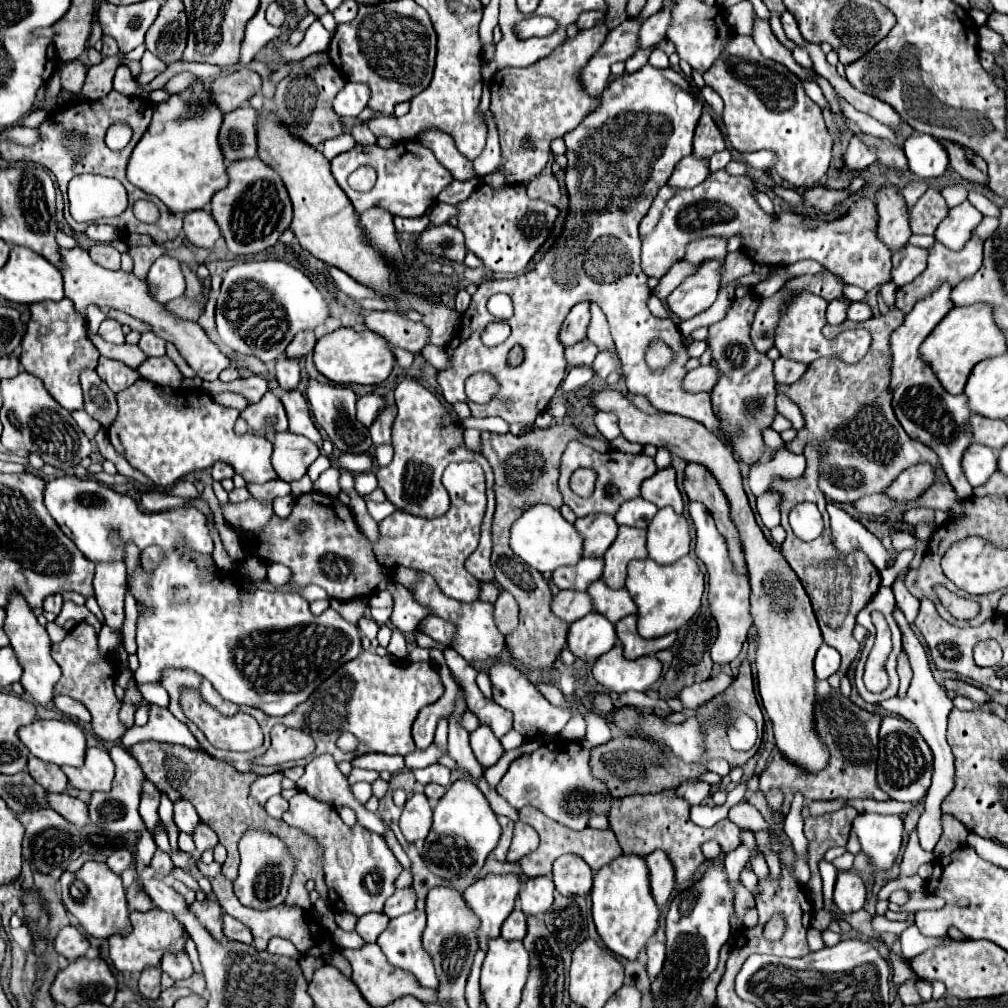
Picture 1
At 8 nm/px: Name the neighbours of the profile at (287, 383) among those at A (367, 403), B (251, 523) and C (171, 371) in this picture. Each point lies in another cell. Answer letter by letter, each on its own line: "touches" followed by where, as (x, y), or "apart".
A: apart
B: apart
C: apart

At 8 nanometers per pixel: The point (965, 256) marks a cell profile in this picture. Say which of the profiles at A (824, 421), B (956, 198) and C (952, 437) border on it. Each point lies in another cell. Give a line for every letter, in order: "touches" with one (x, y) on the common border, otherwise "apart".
A: touches (899, 310)
B: apart
C: touches (929, 294)

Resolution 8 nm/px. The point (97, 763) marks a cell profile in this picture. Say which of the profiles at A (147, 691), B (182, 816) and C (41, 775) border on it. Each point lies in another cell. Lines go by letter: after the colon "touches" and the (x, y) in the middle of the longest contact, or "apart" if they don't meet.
A: apart
B: apart
C: touches (65, 775)

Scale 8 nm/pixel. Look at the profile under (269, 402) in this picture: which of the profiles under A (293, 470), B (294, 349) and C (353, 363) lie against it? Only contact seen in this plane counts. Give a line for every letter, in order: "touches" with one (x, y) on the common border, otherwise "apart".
A: touches (279, 431)
B: apart
C: apart

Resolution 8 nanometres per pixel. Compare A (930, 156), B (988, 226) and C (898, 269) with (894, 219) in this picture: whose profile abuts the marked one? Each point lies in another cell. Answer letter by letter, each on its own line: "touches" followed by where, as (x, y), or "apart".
A: apart
B: apart
C: touches (900, 247)

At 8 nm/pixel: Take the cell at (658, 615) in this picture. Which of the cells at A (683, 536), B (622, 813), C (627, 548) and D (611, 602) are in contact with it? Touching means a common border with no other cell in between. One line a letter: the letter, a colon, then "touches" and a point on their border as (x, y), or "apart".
A: touches (665, 564)
B: apart
C: touches (627, 566)
D: touches (631, 599)

